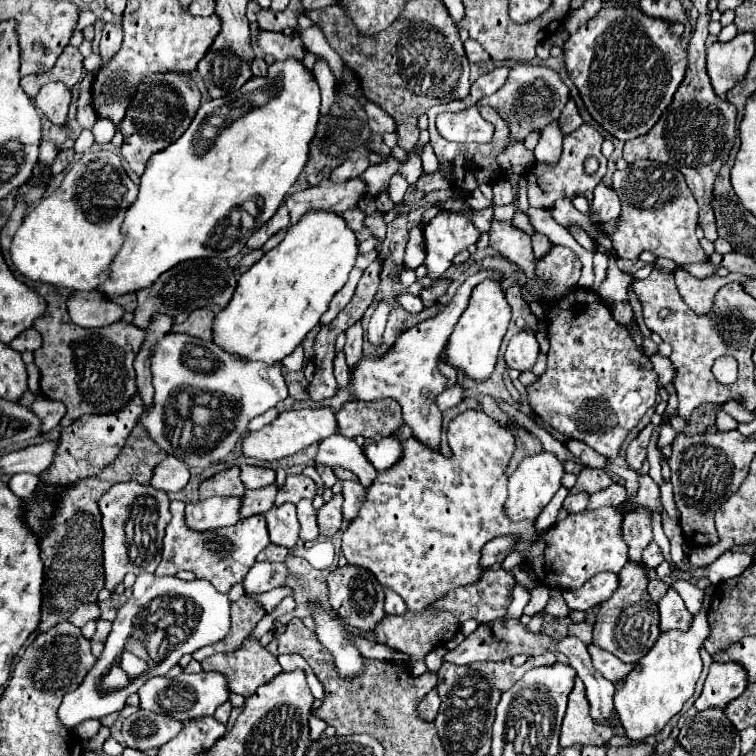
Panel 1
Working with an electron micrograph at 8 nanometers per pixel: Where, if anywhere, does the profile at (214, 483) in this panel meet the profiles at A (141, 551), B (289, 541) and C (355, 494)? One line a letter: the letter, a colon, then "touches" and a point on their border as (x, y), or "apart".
A: apart
B: apart
C: apart

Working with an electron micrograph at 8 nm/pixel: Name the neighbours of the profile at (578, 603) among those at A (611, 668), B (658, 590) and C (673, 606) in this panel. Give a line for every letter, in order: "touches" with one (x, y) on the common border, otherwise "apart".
A: apart
B: apart
C: apart

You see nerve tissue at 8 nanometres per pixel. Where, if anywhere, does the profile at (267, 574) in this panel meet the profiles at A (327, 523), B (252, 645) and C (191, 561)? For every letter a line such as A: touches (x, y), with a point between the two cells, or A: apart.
A: apart
B: apart
C: touches (248, 572)

